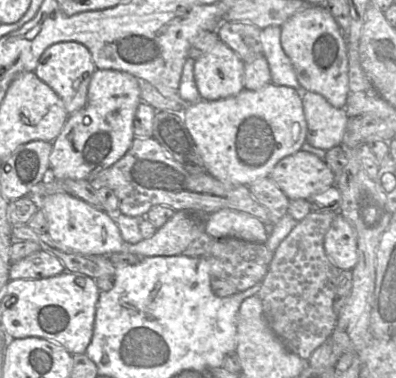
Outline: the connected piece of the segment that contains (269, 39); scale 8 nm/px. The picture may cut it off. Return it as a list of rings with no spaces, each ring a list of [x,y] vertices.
[[[268,26],[260,31],[262,54],[270,69],[270,82],[294,88],[301,98],[305,90],[298,83],[293,65],[281,47],[280,32],[279,26]]]

